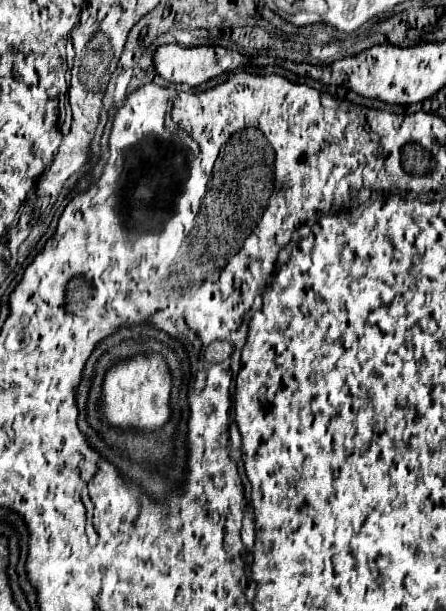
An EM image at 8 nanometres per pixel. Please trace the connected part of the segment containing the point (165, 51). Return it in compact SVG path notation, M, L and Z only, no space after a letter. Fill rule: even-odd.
M168 44L168 46L158 48L158 52L156 52L156 58L154 58L156 60L156 72L164 80L170 80L170 82L198 86L198 84L204 84L210 78L220 74L216 62L224 52L226 52L226 48L222 48L222 46L192 46L192 48L184 48L180 44Z

